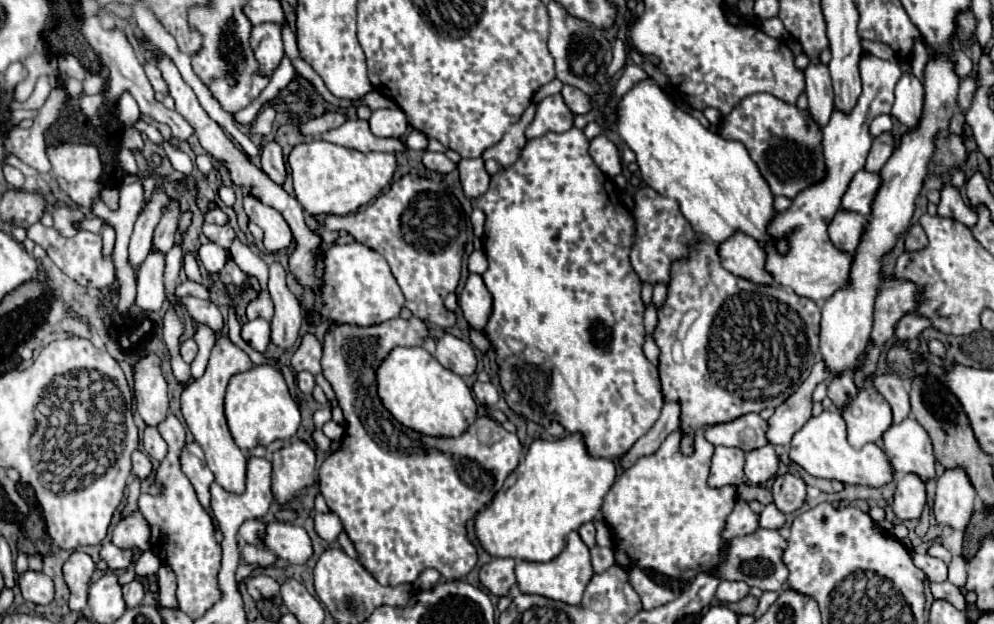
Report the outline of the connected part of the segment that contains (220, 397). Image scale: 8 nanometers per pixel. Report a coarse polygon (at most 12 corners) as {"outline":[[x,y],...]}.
{"outline":[[220,334],[204,376],[180,396],[184,420],[216,482],[244,492],[246,456],[224,416],[248,354]]}

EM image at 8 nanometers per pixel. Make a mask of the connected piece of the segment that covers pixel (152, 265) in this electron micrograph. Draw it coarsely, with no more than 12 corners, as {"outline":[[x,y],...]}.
{"outline":[[150,252],[138,272],[136,306],[156,312],[166,300],[164,256]]}

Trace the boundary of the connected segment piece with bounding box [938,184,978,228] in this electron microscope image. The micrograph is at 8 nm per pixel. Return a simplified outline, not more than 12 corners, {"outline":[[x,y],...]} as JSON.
{"outline":[[942,188],[938,216],[972,228],[978,220],[960,192]]}

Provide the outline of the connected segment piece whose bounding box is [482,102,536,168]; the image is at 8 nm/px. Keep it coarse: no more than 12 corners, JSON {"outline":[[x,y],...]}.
{"outline":[[536,102],[506,132],[498,144],[482,154],[504,168],[518,160],[528,142],[526,126],[532,122]]}

